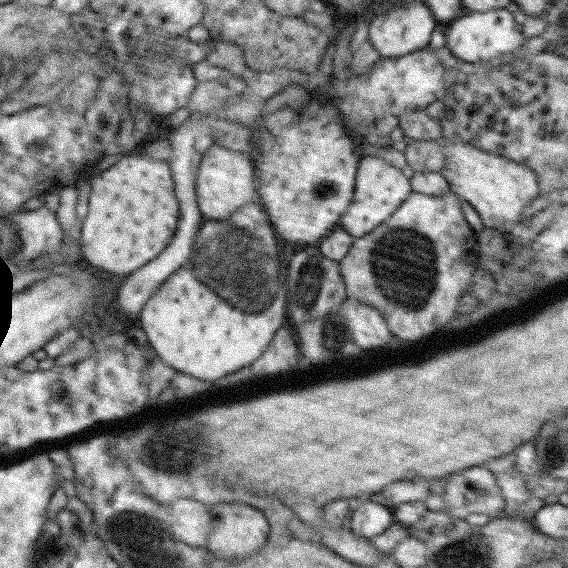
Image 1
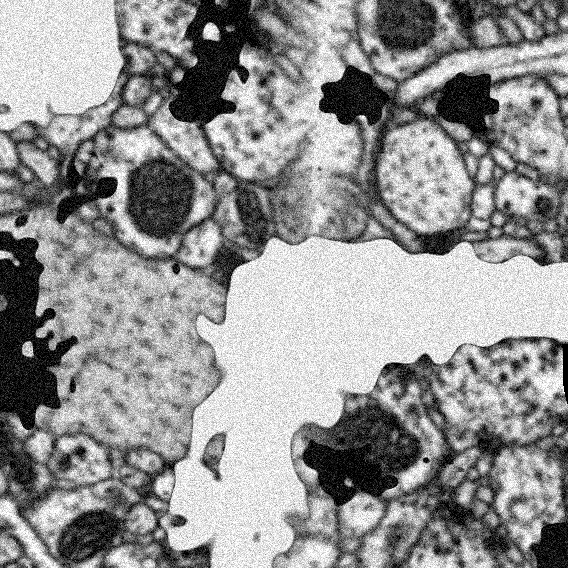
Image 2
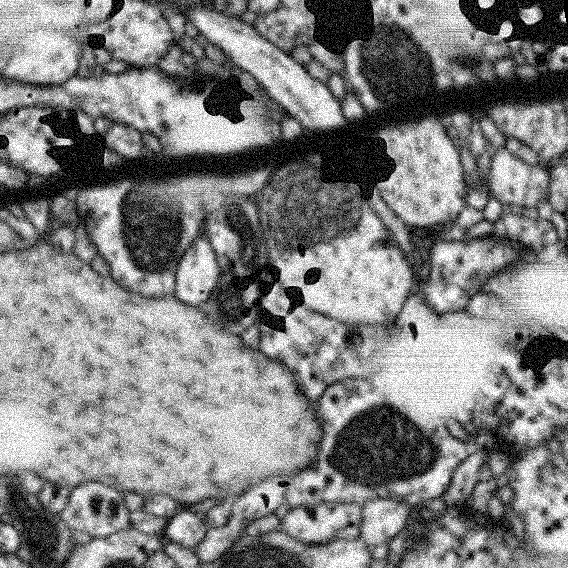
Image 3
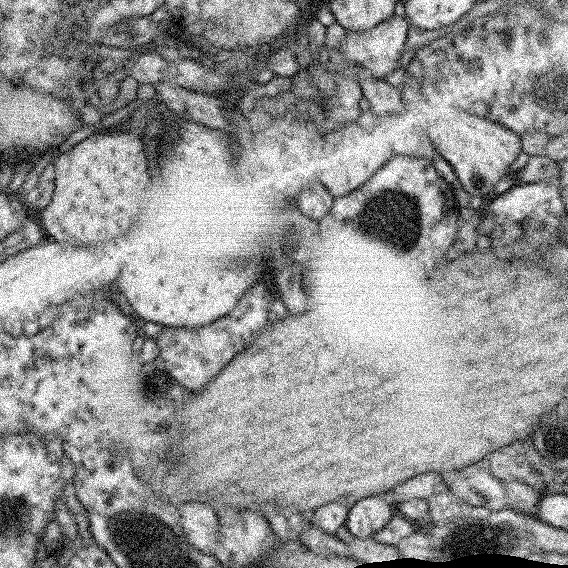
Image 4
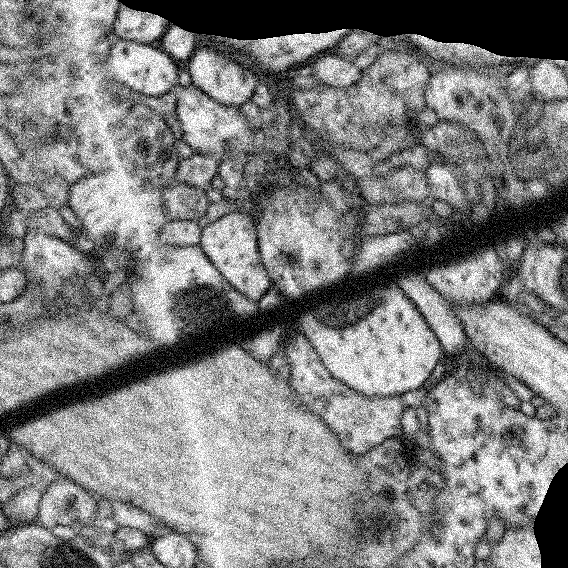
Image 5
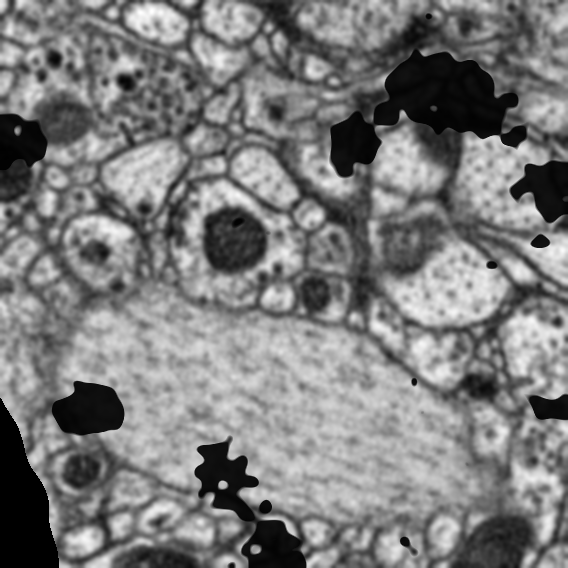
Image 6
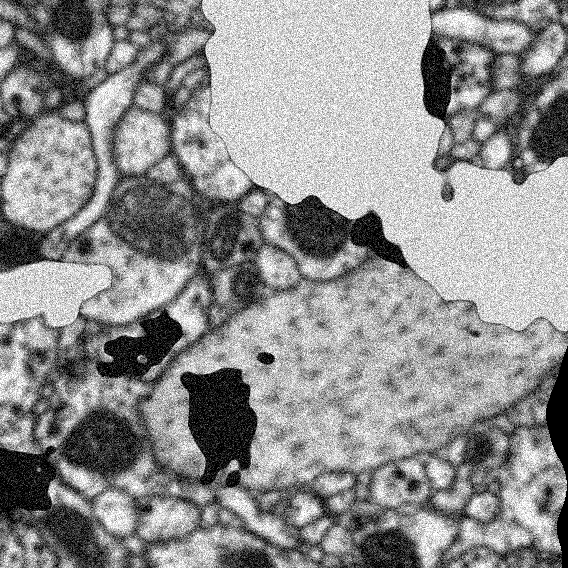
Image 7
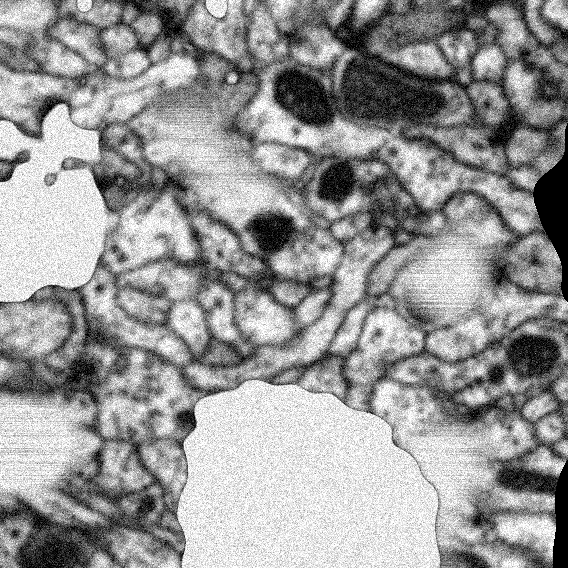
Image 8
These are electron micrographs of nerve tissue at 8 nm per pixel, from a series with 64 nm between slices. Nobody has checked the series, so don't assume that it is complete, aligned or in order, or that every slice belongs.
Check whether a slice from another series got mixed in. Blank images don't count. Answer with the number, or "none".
8

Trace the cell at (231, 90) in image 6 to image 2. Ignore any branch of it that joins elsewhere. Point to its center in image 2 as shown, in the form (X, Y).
(136, 60)

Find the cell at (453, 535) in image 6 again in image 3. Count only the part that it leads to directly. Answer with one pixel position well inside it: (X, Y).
(382, 520)

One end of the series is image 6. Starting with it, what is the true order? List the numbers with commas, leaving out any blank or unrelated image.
6, 4, 5, 1, 7, 2, 3

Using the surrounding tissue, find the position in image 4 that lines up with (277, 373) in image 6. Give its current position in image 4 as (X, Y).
(358, 357)

